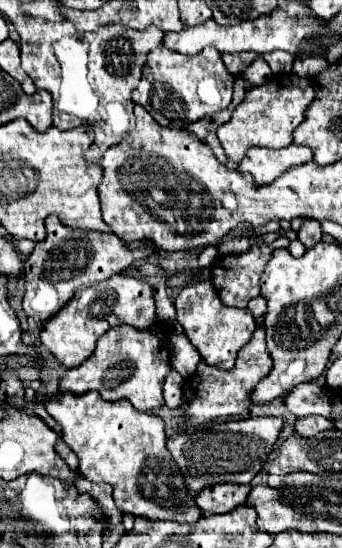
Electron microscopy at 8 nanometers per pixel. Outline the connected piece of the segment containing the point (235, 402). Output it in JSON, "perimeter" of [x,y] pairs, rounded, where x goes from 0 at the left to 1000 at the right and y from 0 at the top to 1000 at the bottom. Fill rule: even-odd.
{"perimeter":[[[749,597],[737,619],[696,641],[690,662],[678,673],[643,673],[608,662],[585,662],[567,688],[556,692],[561,717],[538,714],[526,750],[538,754],[538,779],[579,779],[591,772],[626,768],[637,761],[673,761],[673,757],[708,757],[713,746],[731,743],[731,714],[737,706],[784,684],[795,670],[795,655],[784,648],[778,626],[772,626],[772,597]]]}

